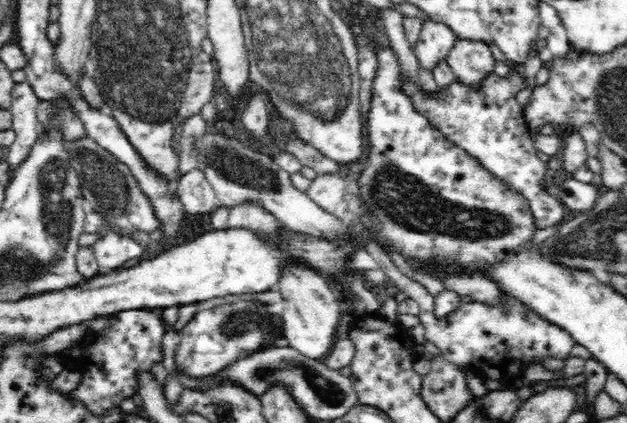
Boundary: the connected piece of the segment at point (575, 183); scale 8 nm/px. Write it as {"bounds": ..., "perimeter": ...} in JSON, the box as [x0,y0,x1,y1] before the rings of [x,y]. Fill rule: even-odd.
{"bounds":[556,176,598,213],"perimeter":[[[567,176],[565,180],[562,180],[556,189],[556,195],[571,213],[590,210],[598,198],[596,188],[592,184],[576,180],[573,176]]]}

